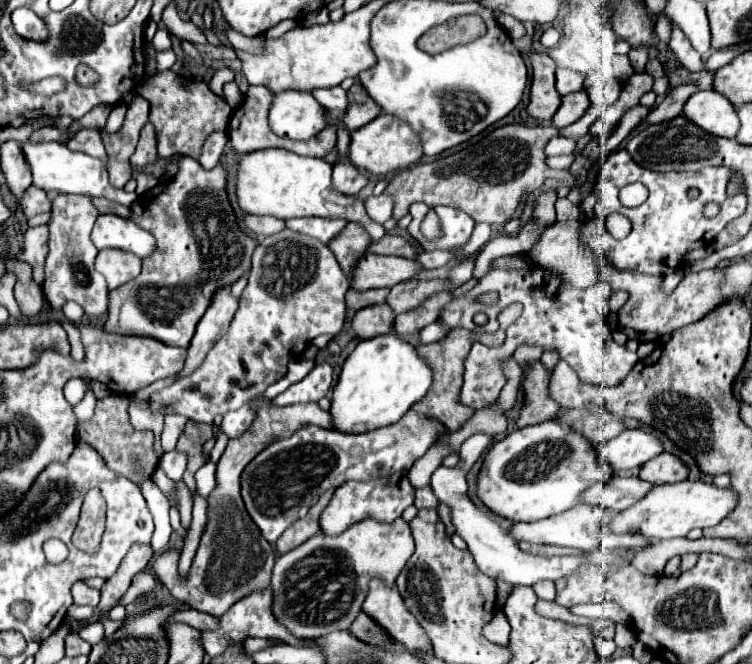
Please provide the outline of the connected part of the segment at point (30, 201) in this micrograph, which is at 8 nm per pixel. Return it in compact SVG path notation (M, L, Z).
M30 186L26 192L24 192L24 198L22 198L22 210L28 218L36 216L36 214L42 214L42 212L48 212L52 208L52 200L50 196L36 188L36 186Z

